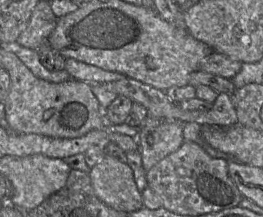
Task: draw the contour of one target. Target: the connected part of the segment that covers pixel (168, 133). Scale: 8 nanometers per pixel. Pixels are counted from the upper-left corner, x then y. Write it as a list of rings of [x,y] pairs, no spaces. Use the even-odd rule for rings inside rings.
[[[147,119],[138,137],[139,151],[146,172],[185,142],[186,123]]]

